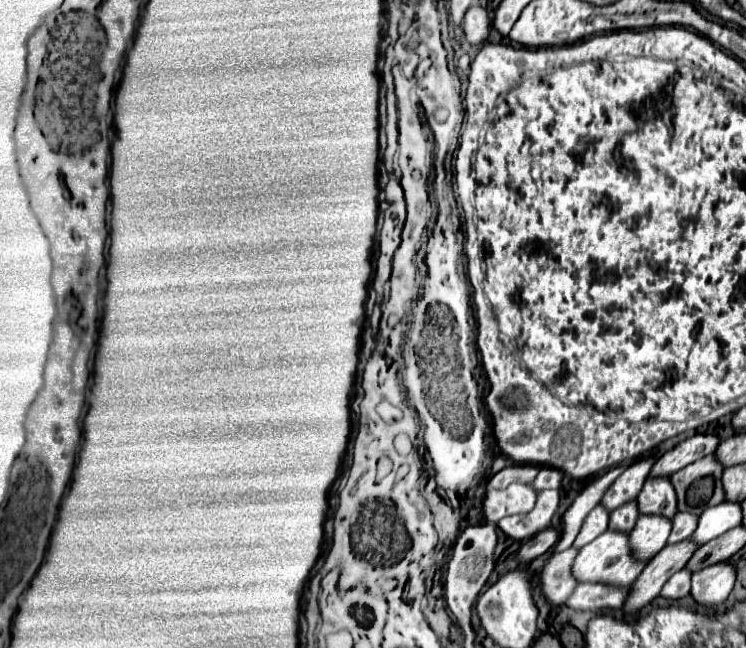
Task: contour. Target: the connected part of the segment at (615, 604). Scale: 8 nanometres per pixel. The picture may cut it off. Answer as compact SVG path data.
M576 585L574 593L568 597L566 607L576 611L602 611L602 609L622 609L626 599L626 587L606 587L606 585Z

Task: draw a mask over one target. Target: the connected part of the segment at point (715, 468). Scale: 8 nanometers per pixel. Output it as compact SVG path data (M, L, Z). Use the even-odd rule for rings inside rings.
M702 457L702 461L690 463L670 477L678 497L678 511L700 515L704 509L724 501L722 491L722 471L716 457Z

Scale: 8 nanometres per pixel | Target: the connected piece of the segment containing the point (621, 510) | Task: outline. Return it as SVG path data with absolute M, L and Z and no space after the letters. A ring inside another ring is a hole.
M630 501L622 507L618 507L616 511L610 513L610 523L608 529L612 531L622 531L622 533L630 533L630 529L634 529L638 519L638 509L636 509L636 501Z

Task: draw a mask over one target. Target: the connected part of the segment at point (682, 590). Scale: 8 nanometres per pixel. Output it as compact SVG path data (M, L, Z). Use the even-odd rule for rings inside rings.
M682 569L678 573L674 573L662 587L660 597L664 599L680 599L686 597L690 593L690 577L692 573L688 569Z

